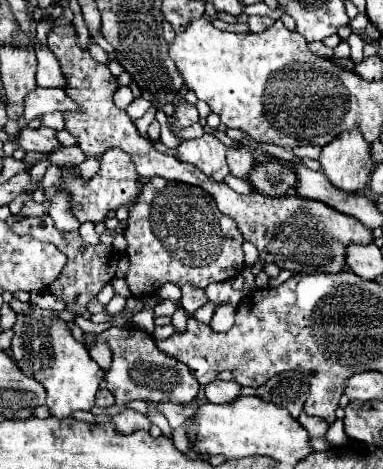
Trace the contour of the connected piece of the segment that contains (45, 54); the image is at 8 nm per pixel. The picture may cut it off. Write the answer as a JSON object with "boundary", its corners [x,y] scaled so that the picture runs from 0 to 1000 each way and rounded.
{"boundary":[[[94,87],[94,122],[99,122],[99,151],[94,151],[94,181],[99,186],[167,186],[167,160],[146,122],[131,104]]]}

